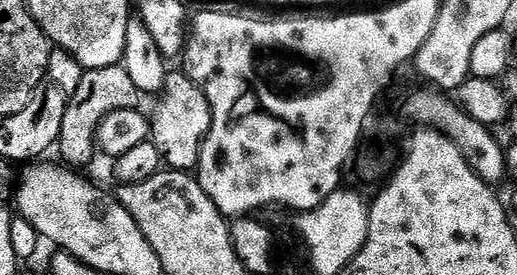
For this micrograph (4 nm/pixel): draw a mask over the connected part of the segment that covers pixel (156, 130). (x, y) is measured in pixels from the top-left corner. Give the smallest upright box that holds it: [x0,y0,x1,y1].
[150,70,211,173]

